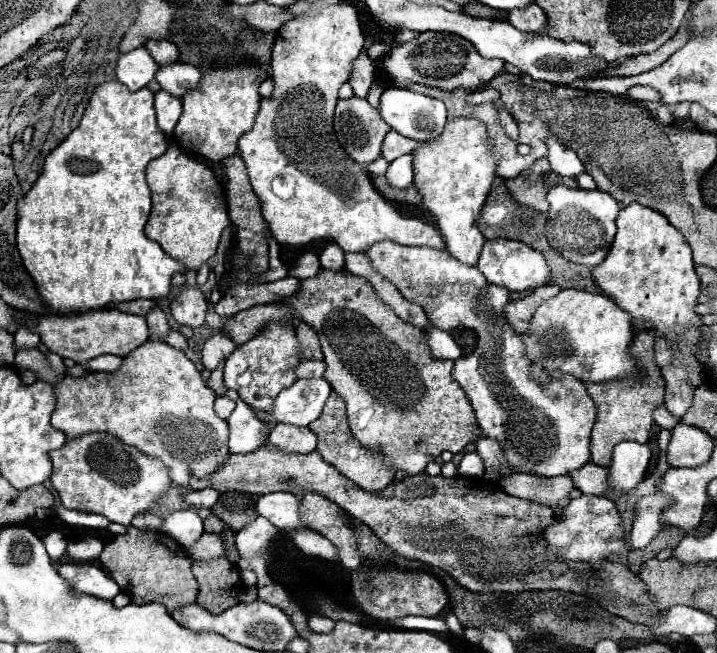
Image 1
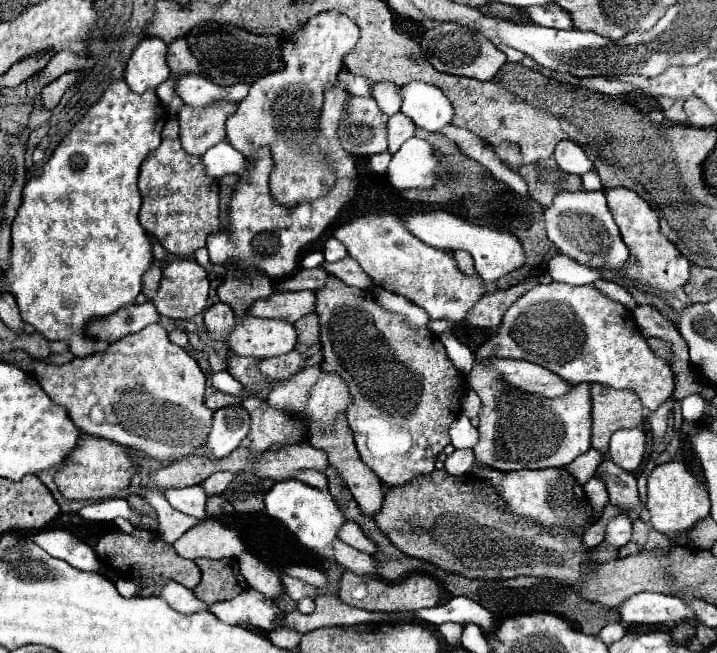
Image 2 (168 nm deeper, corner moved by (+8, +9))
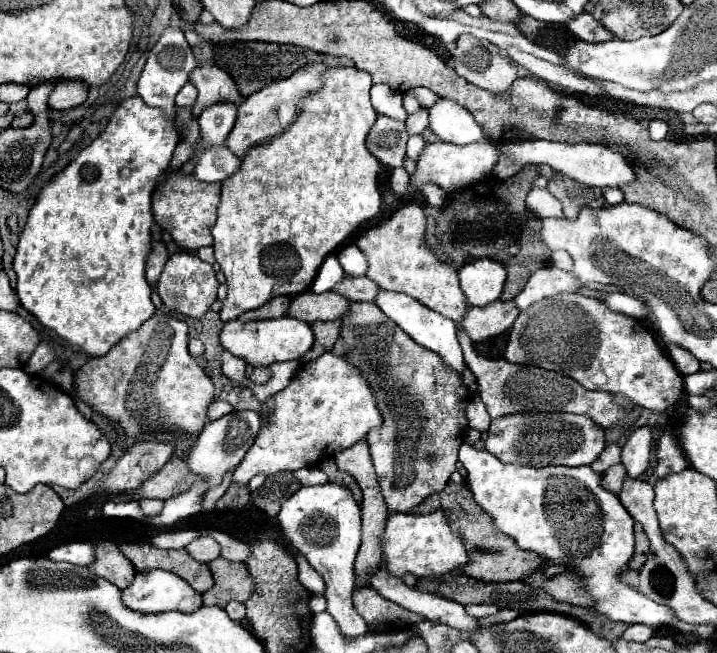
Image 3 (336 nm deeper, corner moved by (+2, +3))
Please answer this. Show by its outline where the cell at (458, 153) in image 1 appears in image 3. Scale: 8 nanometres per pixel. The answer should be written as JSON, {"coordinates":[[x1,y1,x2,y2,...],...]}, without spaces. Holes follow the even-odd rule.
{"coordinates":[[487,258,473,260,459,270,461,290,469,306,487,306,501,296,507,272,499,262]]}

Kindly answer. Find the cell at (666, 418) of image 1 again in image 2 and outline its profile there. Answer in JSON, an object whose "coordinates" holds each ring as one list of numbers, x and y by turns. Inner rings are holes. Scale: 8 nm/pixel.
{"coordinates":[[563,282,537,284,525,292,503,316,503,322,497,334,477,350,477,356,483,358,517,358,535,362,555,374,559,374,569,384,603,384,611,388,633,390,645,408,651,412,657,410,665,400,671,398,675,376,665,360,659,360,649,348,647,338,641,336,633,312,623,304,609,300,595,286,571,286]]}

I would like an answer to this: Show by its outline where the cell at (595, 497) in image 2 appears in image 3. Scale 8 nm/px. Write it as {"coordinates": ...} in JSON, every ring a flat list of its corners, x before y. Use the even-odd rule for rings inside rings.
{"coordinates":[[615,464,603,474,603,484,601,486,605,486,605,490,609,490,611,494,619,494,623,478,625,478,625,468,621,464]]}

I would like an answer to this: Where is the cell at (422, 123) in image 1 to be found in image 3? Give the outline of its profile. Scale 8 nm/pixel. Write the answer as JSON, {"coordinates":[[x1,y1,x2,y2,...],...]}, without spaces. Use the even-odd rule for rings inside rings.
{"coordinates":[[439,98,425,110,429,114,429,128,445,142,469,144,489,140,487,134,483,134,483,130,477,126,473,116,453,100]]}

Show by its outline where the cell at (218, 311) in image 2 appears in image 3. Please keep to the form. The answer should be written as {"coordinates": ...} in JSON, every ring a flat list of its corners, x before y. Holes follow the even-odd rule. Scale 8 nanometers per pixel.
{"coordinates":[[329,68,325,74,323,74,323,88,319,92,315,92,311,98,305,98,305,106,297,118,297,122,285,132,281,134,279,138,273,138,265,144,259,144,259,146,253,146,247,156,243,158,241,162,241,168,223,182,223,192,221,192,221,204,217,208,217,222,213,226,213,248,216,262,219,262,221,266,221,272,225,274,227,278,227,286,229,286,229,292,227,292,227,300,223,302,223,308,221,308,221,322,229,322,229,320,235,320,239,318,243,312,247,310,253,310,253,308,259,308,263,306,265,302,269,302,273,296,295,296,295,294,301,294,305,292,311,284,313,284,313,278,317,276,317,270,319,266,323,264,323,260,335,252,335,248,345,240,349,238,359,224,371,220,379,208,381,208,381,194,379,194,379,188,377,188,377,172,379,172,379,160,375,156,369,154,369,150,365,148,365,136,369,132,369,128,373,126,375,118,377,118,377,112,373,110,371,102,369,102,369,88,371,88,371,76,363,70,357,70,357,68]]}

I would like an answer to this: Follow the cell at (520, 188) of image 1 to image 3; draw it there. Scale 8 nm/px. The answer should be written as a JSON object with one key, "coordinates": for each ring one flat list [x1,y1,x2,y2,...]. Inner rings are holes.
{"coordinates":[[553,172,551,180,547,182,547,190,563,204,565,218,577,218,583,206,591,206,591,208,605,206,605,200,599,188,581,186,579,182,573,182,571,178,565,178,563,174,557,174,557,172]]}

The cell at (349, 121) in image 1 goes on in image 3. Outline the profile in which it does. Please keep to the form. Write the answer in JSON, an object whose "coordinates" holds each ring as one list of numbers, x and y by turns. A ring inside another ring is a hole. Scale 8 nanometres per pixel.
{"coordinates":[[379,114,373,130,369,130,367,150,385,166,401,166,405,156,405,144,409,134,405,132,405,122]]}

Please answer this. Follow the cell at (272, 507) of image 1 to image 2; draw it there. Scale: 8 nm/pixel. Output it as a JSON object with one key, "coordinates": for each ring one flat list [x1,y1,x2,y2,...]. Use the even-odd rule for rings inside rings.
{"coordinates":[[283,480,277,482,265,496,265,510,269,516,281,520,295,536,297,540,309,548,311,552,315,552,317,556,323,558,323,566,325,566,325,576,329,578,327,584,327,594,337,594,339,590,339,580,341,574,345,572,337,562,335,562,335,550,333,550,333,540,337,538,339,528,345,524,345,516,341,512,341,508,335,504,333,496,329,492,321,492,313,486,307,486,299,480]]}

